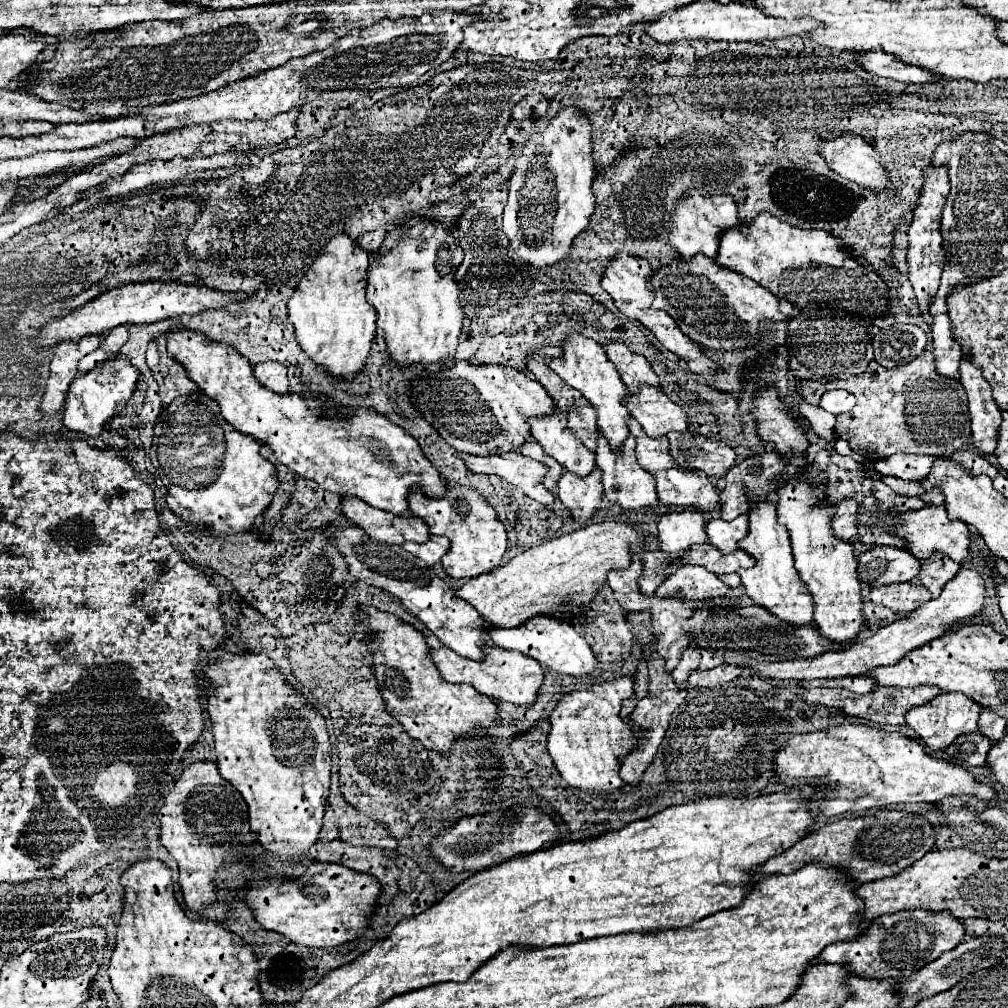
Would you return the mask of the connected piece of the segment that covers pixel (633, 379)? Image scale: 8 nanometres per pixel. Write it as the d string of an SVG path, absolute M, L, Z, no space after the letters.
M623 342L607 344L605 352L607 352L607 358L615 364L621 380L627 384L631 394L637 394L641 386L659 388L659 378L653 372L651 364L643 356L633 354Z

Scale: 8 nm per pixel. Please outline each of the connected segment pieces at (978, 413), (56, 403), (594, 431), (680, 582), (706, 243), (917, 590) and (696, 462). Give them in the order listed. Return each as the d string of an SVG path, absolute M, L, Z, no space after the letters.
M963 354L959 360L959 380L965 386L969 396L969 414L971 414L971 436L975 448L983 454L993 454L997 442L997 428L1001 424L1001 412L991 396L991 386L983 378L981 368Z
M101 336L99 338L81 338L81 342L65 342L65 346L53 348L53 360L49 364L51 374L49 374L47 388L45 388L41 406L39 406L39 412L43 416L51 416L61 410L65 390L69 388L69 382L77 376L77 362L85 354L97 350L101 340L103 340Z
M577 400L577 408L571 410L569 414L569 430L583 442L583 446L591 452L597 448L597 438L599 438L599 428L597 428L597 410L587 402L587 400Z
M681 566L681 570L673 572L655 594L681 594L689 600L705 600L715 596L727 596L731 586L723 584L717 574L709 572L703 566Z
M695 190L695 192L689 192L687 198L683 198L681 204L677 206L673 222L671 222L669 240L675 246L675 252L685 260L691 260L697 252L715 260L723 232L737 228L737 226L741 226L741 220L737 216L737 204L733 202L733 198L729 198L729 196L703 196L701 190Z
M887 584L887 586L873 586L871 588L871 602L875 606L887 606L895 614L907 614L917 610L927 600L925 586L913 584Z
M695 432L669 434L669 450L687 470L701 470L707 476L721 476L735 464L735 450L721 440Z

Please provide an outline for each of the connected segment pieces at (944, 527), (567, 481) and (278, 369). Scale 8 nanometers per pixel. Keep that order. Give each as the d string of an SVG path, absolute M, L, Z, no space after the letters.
M945 504L941 506L925 506L921 510L915 510L913 514L903 514L897 520L897 534L901 534L907 542L909 542L909 552L919 558L931 558L933 554L941 552L945 556L949 556L951 560L959 562L959 564L967 564L969 562L969 544L971 544L971 532L967 528L965 522L961 520L949 520L947 518L947 508Z
M593 470L589 478L573 478L565 472L559 480L559 500L571 512L573 522L589 524L603 500L601 472Z
M263 362L253 366L253 376L261 382L263 388L273 390L275 394L287 394L287 370L279 362Z

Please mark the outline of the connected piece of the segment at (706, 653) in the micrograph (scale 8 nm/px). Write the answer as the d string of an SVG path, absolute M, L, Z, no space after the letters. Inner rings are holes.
M701 650L701 664L699 664L699 668L709 670L709 668L715 668L719 664L723 664L723 658L719 654L715 654L713 650Z

